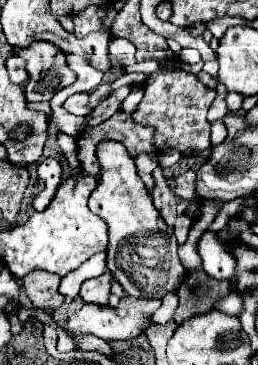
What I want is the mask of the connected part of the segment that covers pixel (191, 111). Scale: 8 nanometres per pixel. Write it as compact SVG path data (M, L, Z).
M180 70L156 72L150 74L148 82L144 84L144 98L132 112L132 118L138 124L156 128L154 144L158 150L176 148L182 152L186 148L192 148L204 152L210 148L210 122L206 120L206 114L214 98L216 92L206 88L194 74Z

